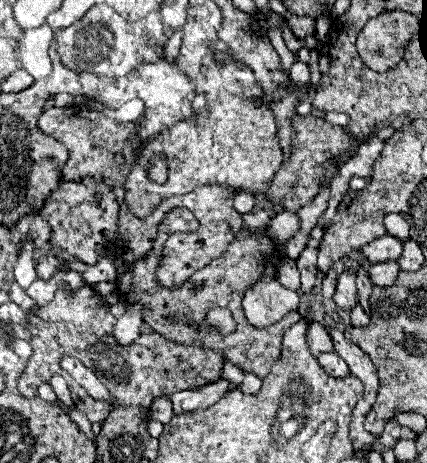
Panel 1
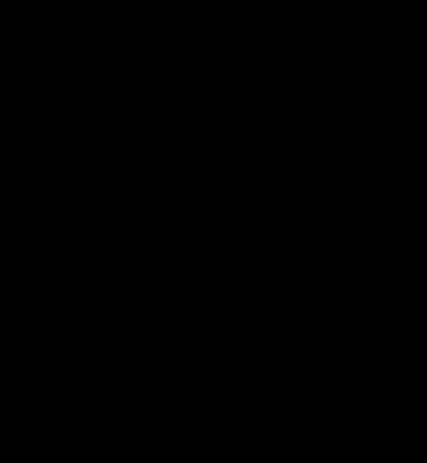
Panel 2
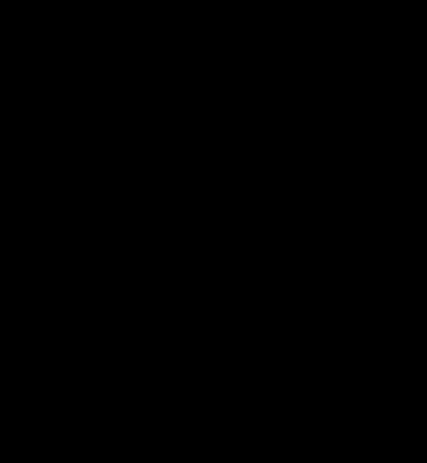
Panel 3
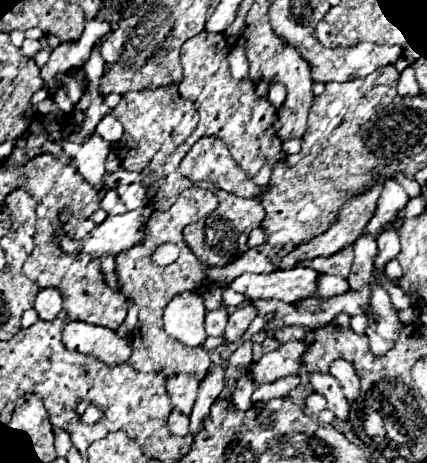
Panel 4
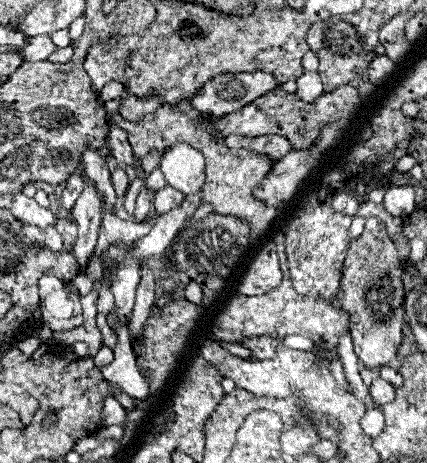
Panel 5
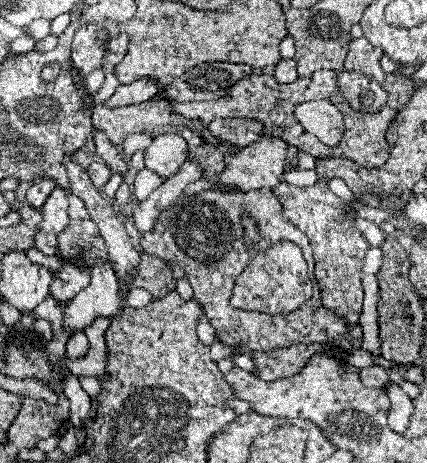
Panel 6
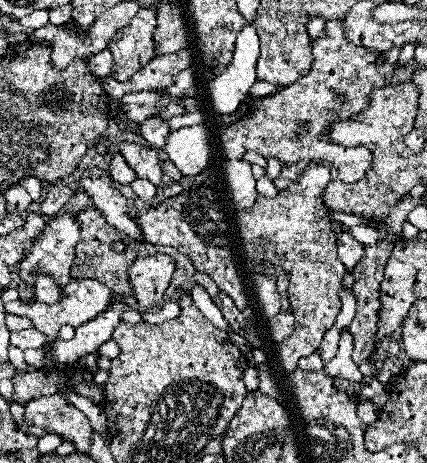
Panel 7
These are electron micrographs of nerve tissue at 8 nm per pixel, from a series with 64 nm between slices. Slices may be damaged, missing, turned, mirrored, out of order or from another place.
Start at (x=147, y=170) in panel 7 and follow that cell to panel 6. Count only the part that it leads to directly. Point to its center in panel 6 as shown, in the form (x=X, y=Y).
(x=110, y=154)

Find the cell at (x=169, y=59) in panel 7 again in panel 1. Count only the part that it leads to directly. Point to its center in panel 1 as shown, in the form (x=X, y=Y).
(x=317, y=338)

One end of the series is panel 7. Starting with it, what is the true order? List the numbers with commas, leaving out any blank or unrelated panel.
7, 6, 5, 4, 1

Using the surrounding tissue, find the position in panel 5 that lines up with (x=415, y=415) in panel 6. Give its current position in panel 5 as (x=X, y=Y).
(x=389, y=422)

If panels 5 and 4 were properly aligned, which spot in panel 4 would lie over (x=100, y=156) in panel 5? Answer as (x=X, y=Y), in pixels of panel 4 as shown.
(x=238, y=389)

